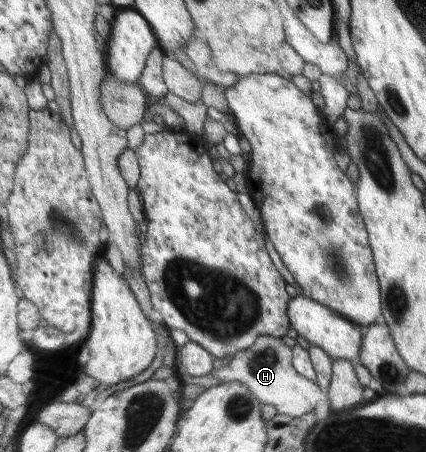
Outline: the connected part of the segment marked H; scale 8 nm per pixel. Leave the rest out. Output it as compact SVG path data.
M259 336L253 346L234 354L228 366L222 365L210 373L221 383L243 384L261 404L271 405L277 413L288 417L305 415L325 402L325 396L315 382L307 380L293 367L293 349L273 336Z

